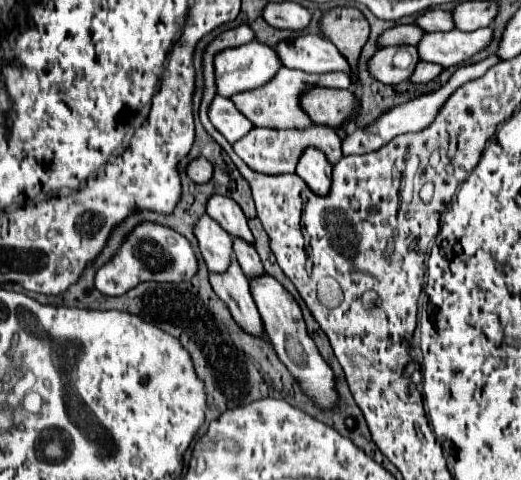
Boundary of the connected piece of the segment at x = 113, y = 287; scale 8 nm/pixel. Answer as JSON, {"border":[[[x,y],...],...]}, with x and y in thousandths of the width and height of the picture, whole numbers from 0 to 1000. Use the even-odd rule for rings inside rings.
{"border":[[[273,460],[246,485],[246,494],[215,531],[215,540],[203,544],[184,565],[180,590],[184,602],[200,615],[238,615],[273,585],[342,590],[342,585],[361,585],[372,569],[376,569],[376,531],[361,498],[307,465]]]}

